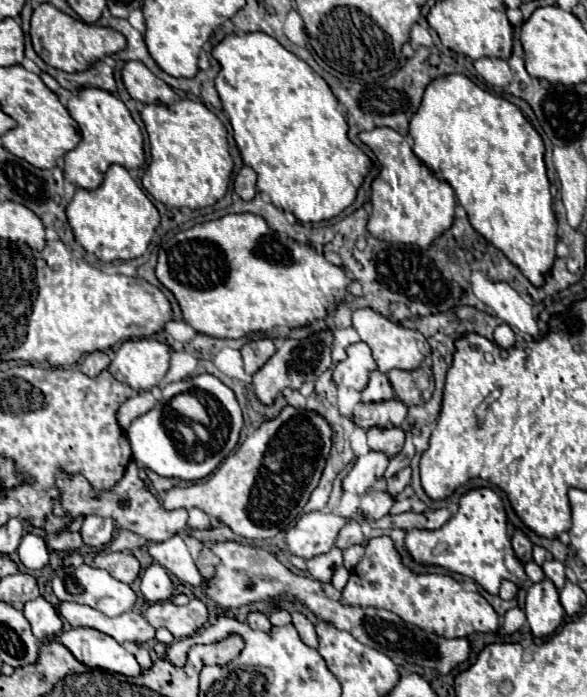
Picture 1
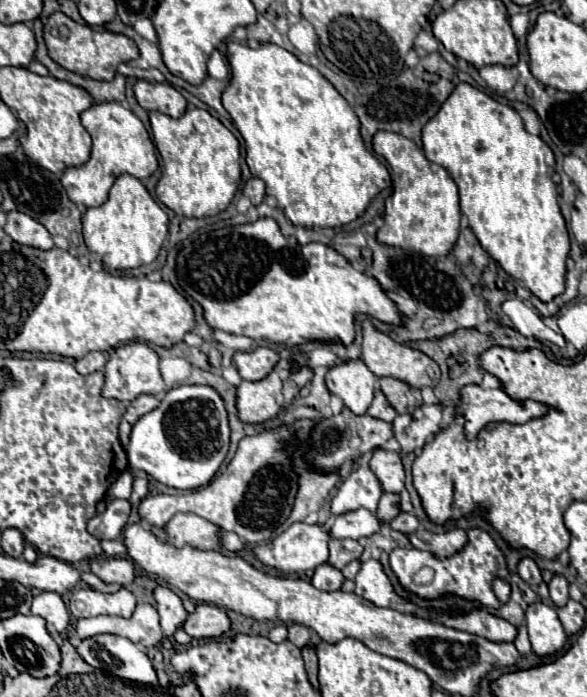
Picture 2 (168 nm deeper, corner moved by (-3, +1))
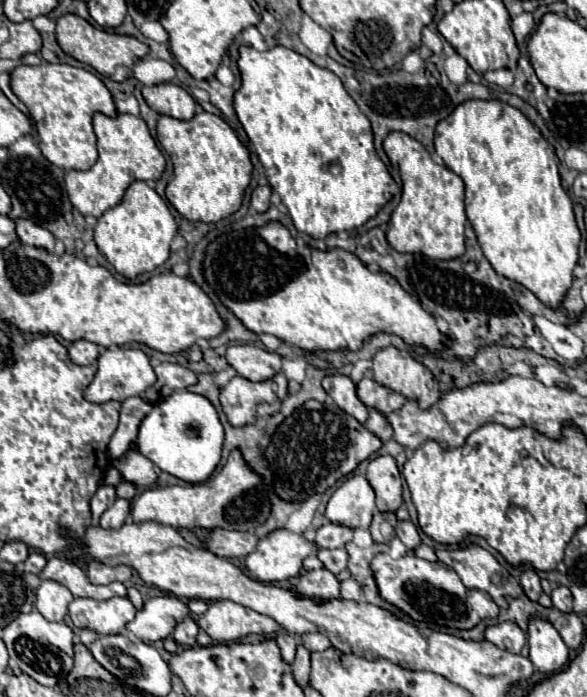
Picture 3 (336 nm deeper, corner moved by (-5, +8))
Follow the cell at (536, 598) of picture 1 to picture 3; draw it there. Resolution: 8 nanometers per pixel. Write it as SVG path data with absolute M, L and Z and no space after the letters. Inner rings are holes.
M531 618L529 622L529 660L533 666L551 676L563 670L569 660L569 648L561 640L559 632L547 620Z

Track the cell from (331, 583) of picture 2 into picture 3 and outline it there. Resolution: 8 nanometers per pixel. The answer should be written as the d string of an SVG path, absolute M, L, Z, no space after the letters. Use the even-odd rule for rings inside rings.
M329 570L305 572L295 586L289 588L297 598L311 598L317 602L339 598L339 580Z

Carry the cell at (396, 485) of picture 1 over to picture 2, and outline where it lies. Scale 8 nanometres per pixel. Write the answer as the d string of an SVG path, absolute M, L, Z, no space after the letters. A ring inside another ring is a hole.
M383 493L381 501L379 501L379 509L377 509L377 517L385 523L389 523L399 511L399 501L401 501L401 495L399 493Z

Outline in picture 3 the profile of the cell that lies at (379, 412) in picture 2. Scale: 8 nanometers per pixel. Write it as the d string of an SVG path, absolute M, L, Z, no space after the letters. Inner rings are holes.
M371 410L371 412L369 412L369 420L367 420L365 426L367 426L369 432L373 432L381 442L387 442L387 440L393 438L393 428L391 428L391 424L389 424L389 422L385 420L385 416L383 416L381 412L377 412L377 410Z

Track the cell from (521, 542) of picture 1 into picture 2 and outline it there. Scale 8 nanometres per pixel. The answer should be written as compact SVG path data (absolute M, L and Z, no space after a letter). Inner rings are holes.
M523 557L517 565L517 573L521 575L521 579L529 585L539 585L541 583L541 571L537 567L537 563L531 557Z

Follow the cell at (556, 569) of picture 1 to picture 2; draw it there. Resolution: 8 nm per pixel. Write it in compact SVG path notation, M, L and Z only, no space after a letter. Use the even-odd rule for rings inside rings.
M553 575L551 583L549 583L549 593L551 593L551 601L557 607L563 607L569 599L569 583L563 575Z

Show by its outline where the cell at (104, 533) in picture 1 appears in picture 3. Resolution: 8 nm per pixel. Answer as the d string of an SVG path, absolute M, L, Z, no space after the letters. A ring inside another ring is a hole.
M117 498L115 504L103 512L101 528L121 528L121 524L125 524L125 520L129 516L129 510L131 510L129 500Z

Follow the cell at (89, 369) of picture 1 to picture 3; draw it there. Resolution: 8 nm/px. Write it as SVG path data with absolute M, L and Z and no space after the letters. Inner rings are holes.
M75 340L69 344L69 358L75 362L75 364L81 364L81 366L89 366L89 364L95 364L97 362L97 356L99 356L99 348L97 344L89 342L89 340Z

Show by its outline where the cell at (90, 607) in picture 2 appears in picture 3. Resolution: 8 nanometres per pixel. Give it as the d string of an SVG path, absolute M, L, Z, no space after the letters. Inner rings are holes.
M75 598L69 604L69 616L77 628L87 628L93 630L95 634L123 634L127 622L135 618L135 606L131 604L129 598L111 598L107 602L95 602L91 598Z

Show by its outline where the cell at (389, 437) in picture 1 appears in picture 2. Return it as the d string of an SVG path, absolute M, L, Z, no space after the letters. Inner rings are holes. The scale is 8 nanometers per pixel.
M379 447L373 451L369 465L371 465L373 473L377 475L377 479L381 481L385 491L399 493L403 489L405 473L403 473L403 463L401 463L401 457L397 451L389 451L385 447Z

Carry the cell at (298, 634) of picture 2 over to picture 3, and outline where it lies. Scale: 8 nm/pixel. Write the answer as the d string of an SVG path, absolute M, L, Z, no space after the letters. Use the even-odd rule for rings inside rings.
M303 634L299 636L301 638L301 644L307 648L307 650L315 650L315 652L323 652L325 648L329 648L329 640L323 636L323 634Z

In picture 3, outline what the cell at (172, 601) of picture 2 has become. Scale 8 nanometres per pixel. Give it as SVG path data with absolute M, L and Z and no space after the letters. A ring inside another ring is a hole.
M187 618L187 620L183 620L177 628L175 628L175 632L173 632L173 640L179 644L179 646L195 646L197 644L197 624L191 620L191 618Z

